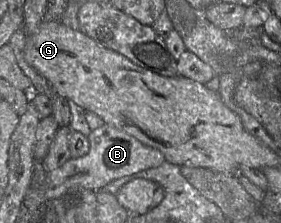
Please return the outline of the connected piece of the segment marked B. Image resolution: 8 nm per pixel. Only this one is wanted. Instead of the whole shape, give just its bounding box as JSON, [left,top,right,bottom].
[45,126,165,199]

